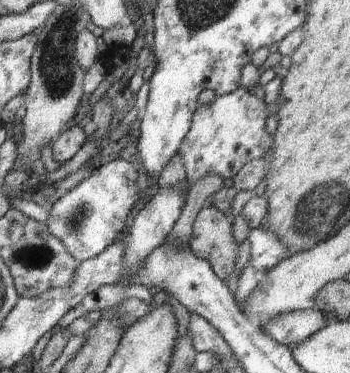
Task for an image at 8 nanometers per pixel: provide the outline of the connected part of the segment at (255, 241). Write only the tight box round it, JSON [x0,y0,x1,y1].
[248,226,291,275]

